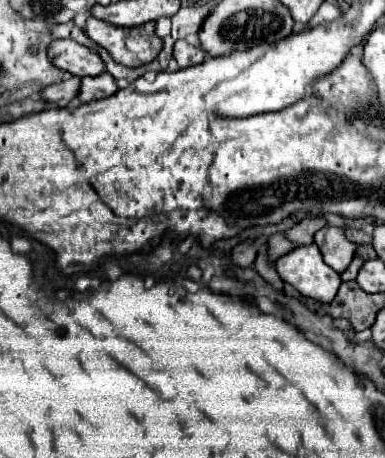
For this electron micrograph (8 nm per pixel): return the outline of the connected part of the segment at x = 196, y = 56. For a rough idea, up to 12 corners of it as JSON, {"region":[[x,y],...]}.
{"region":[[187,41],[175,43],[173,57],[181,67],[199,65],[207,53]]}

